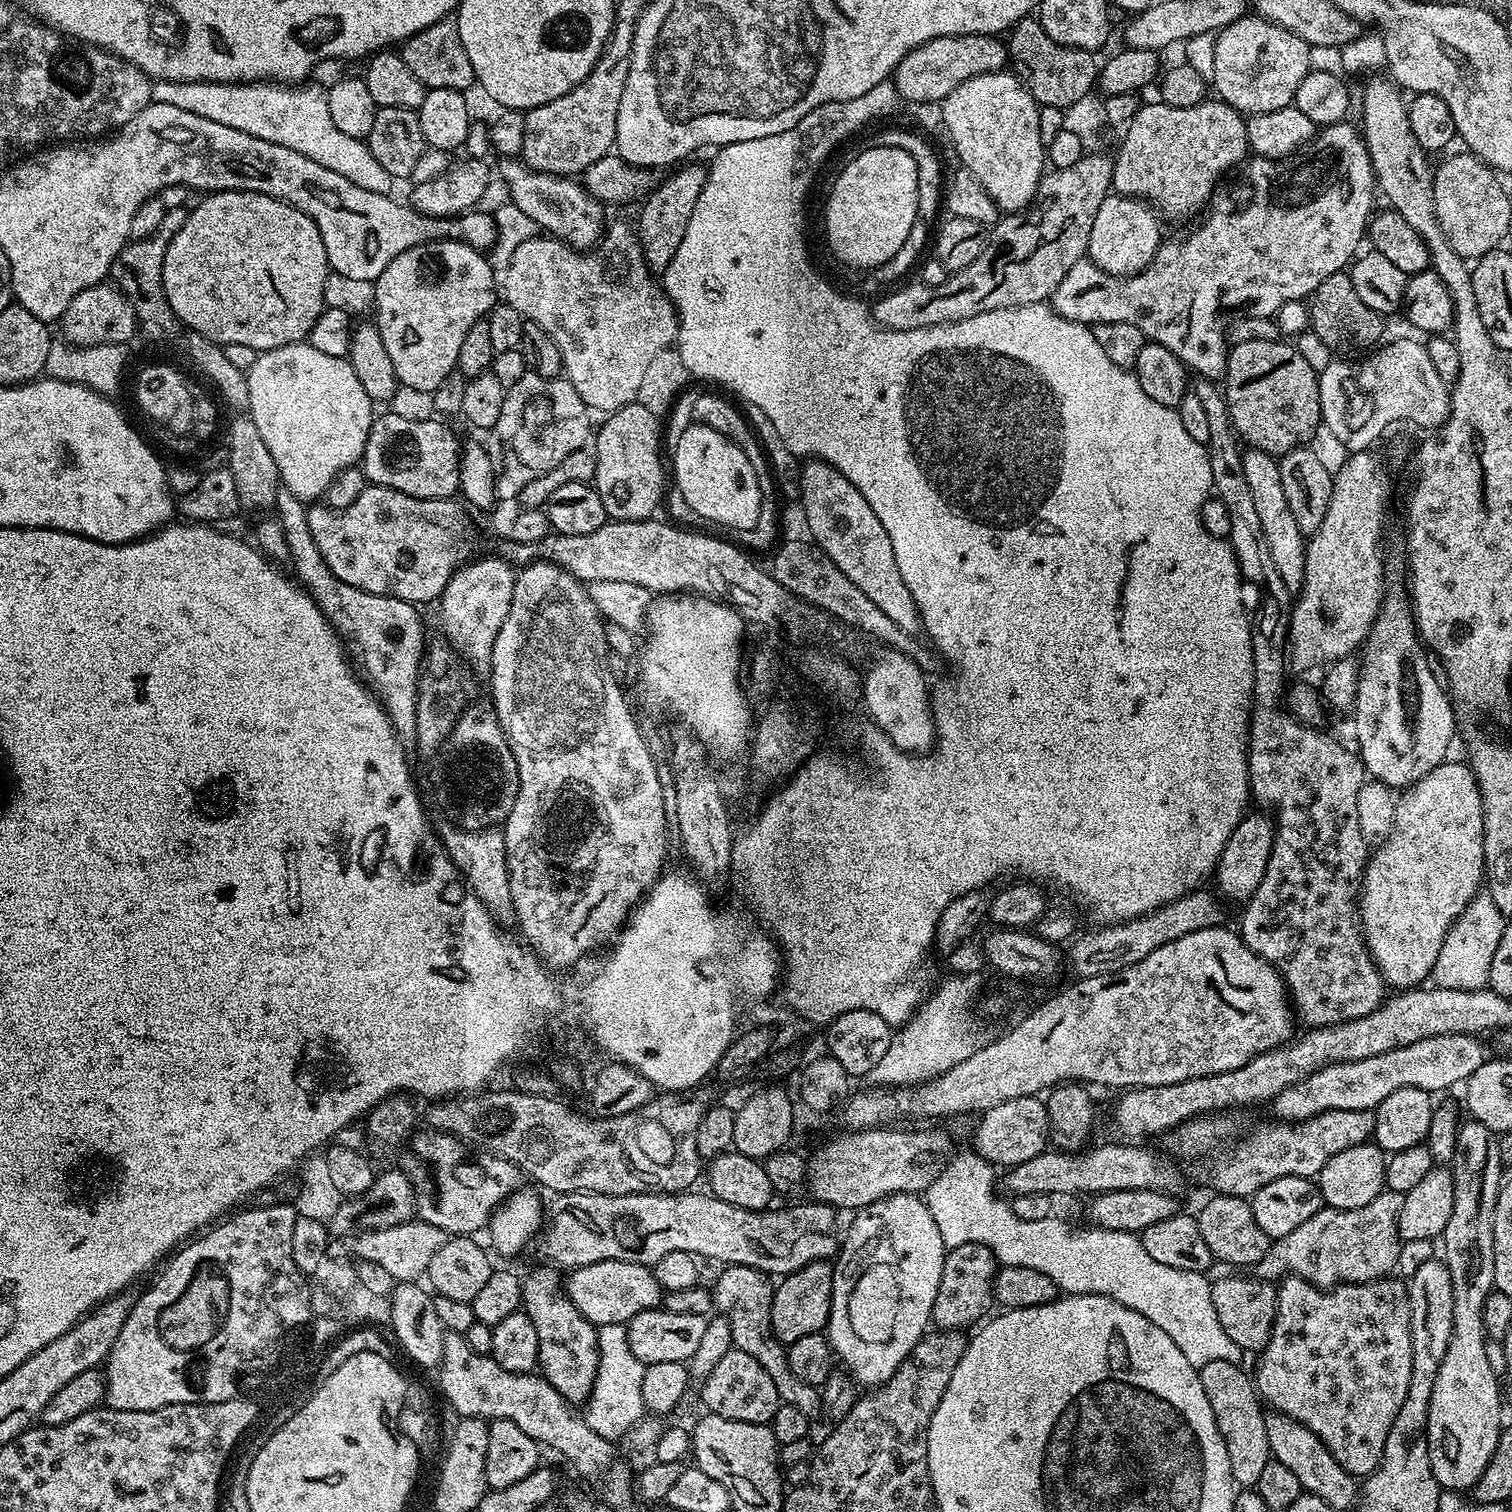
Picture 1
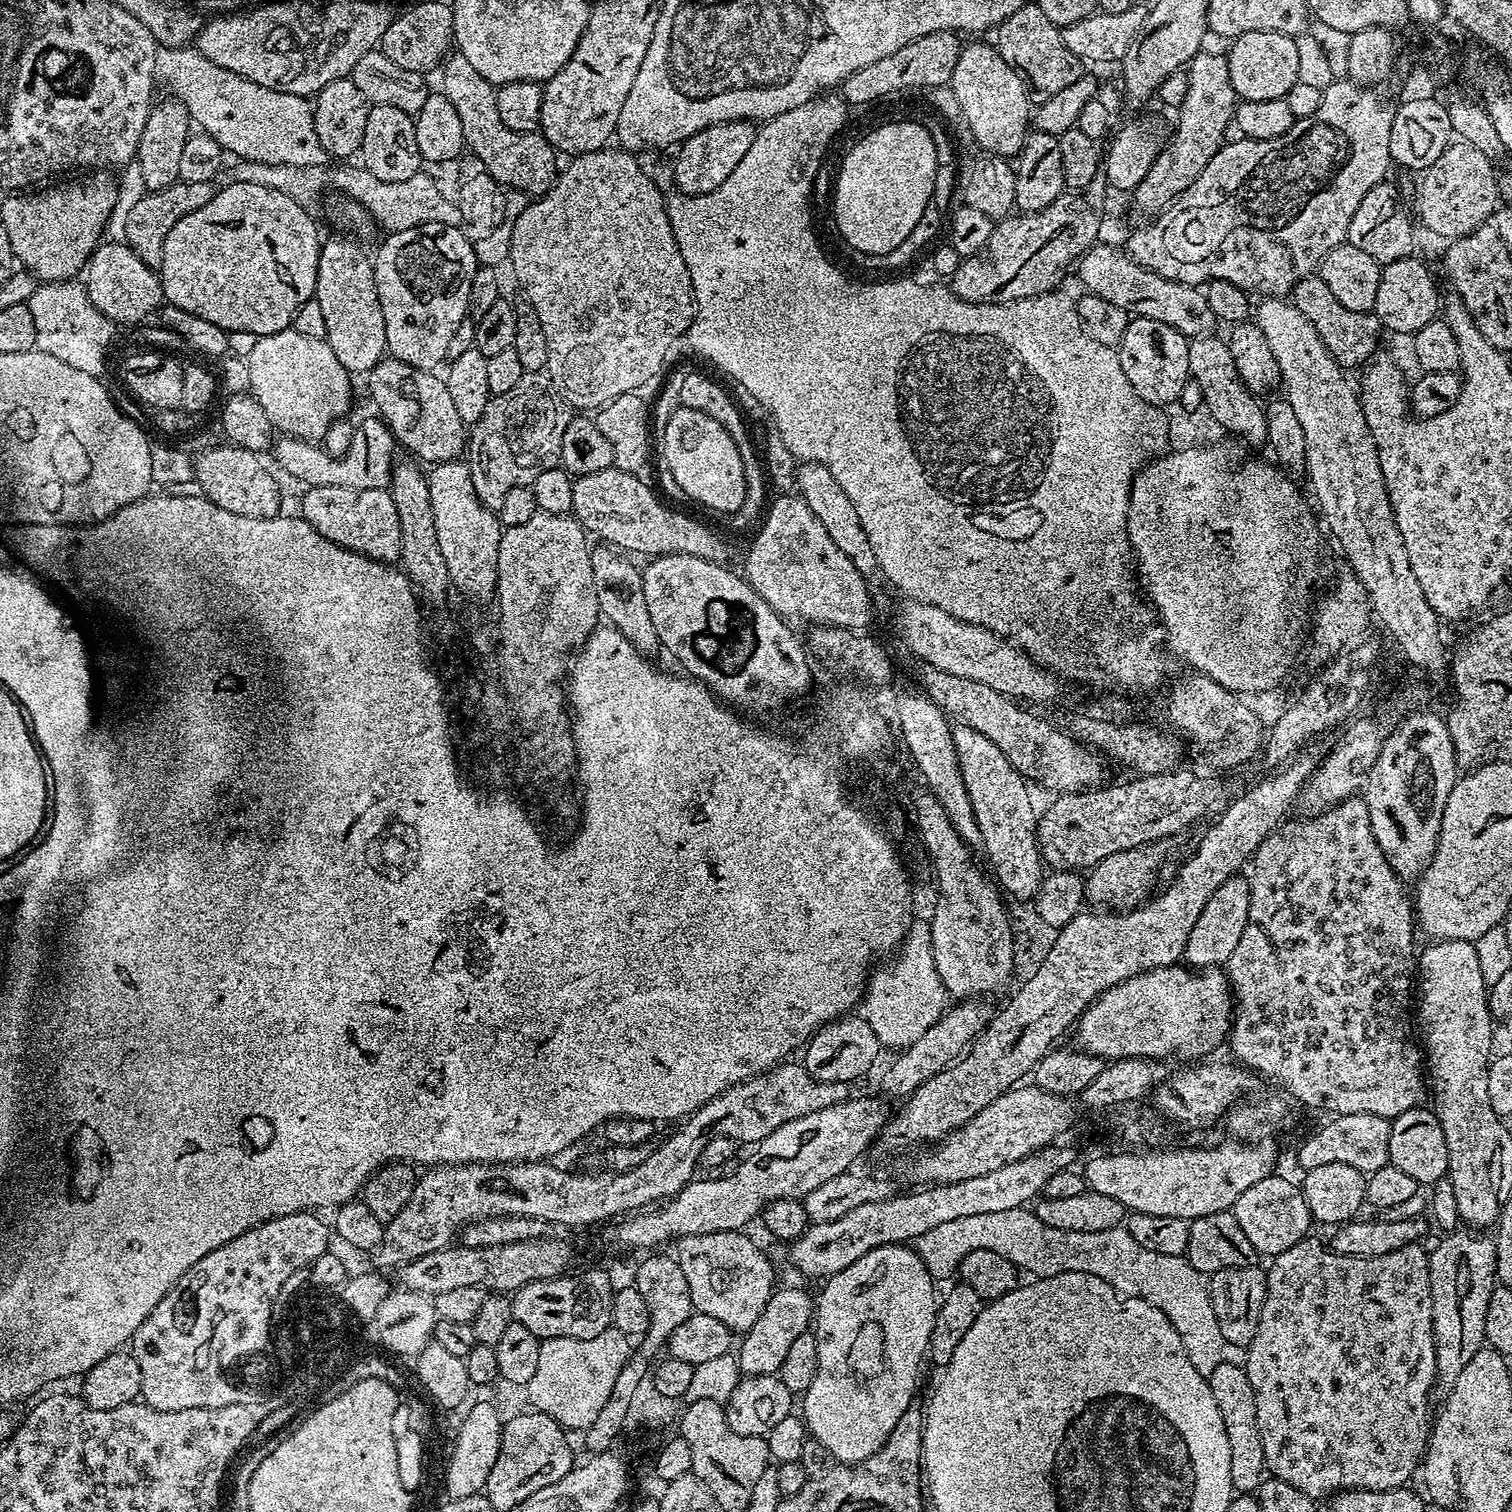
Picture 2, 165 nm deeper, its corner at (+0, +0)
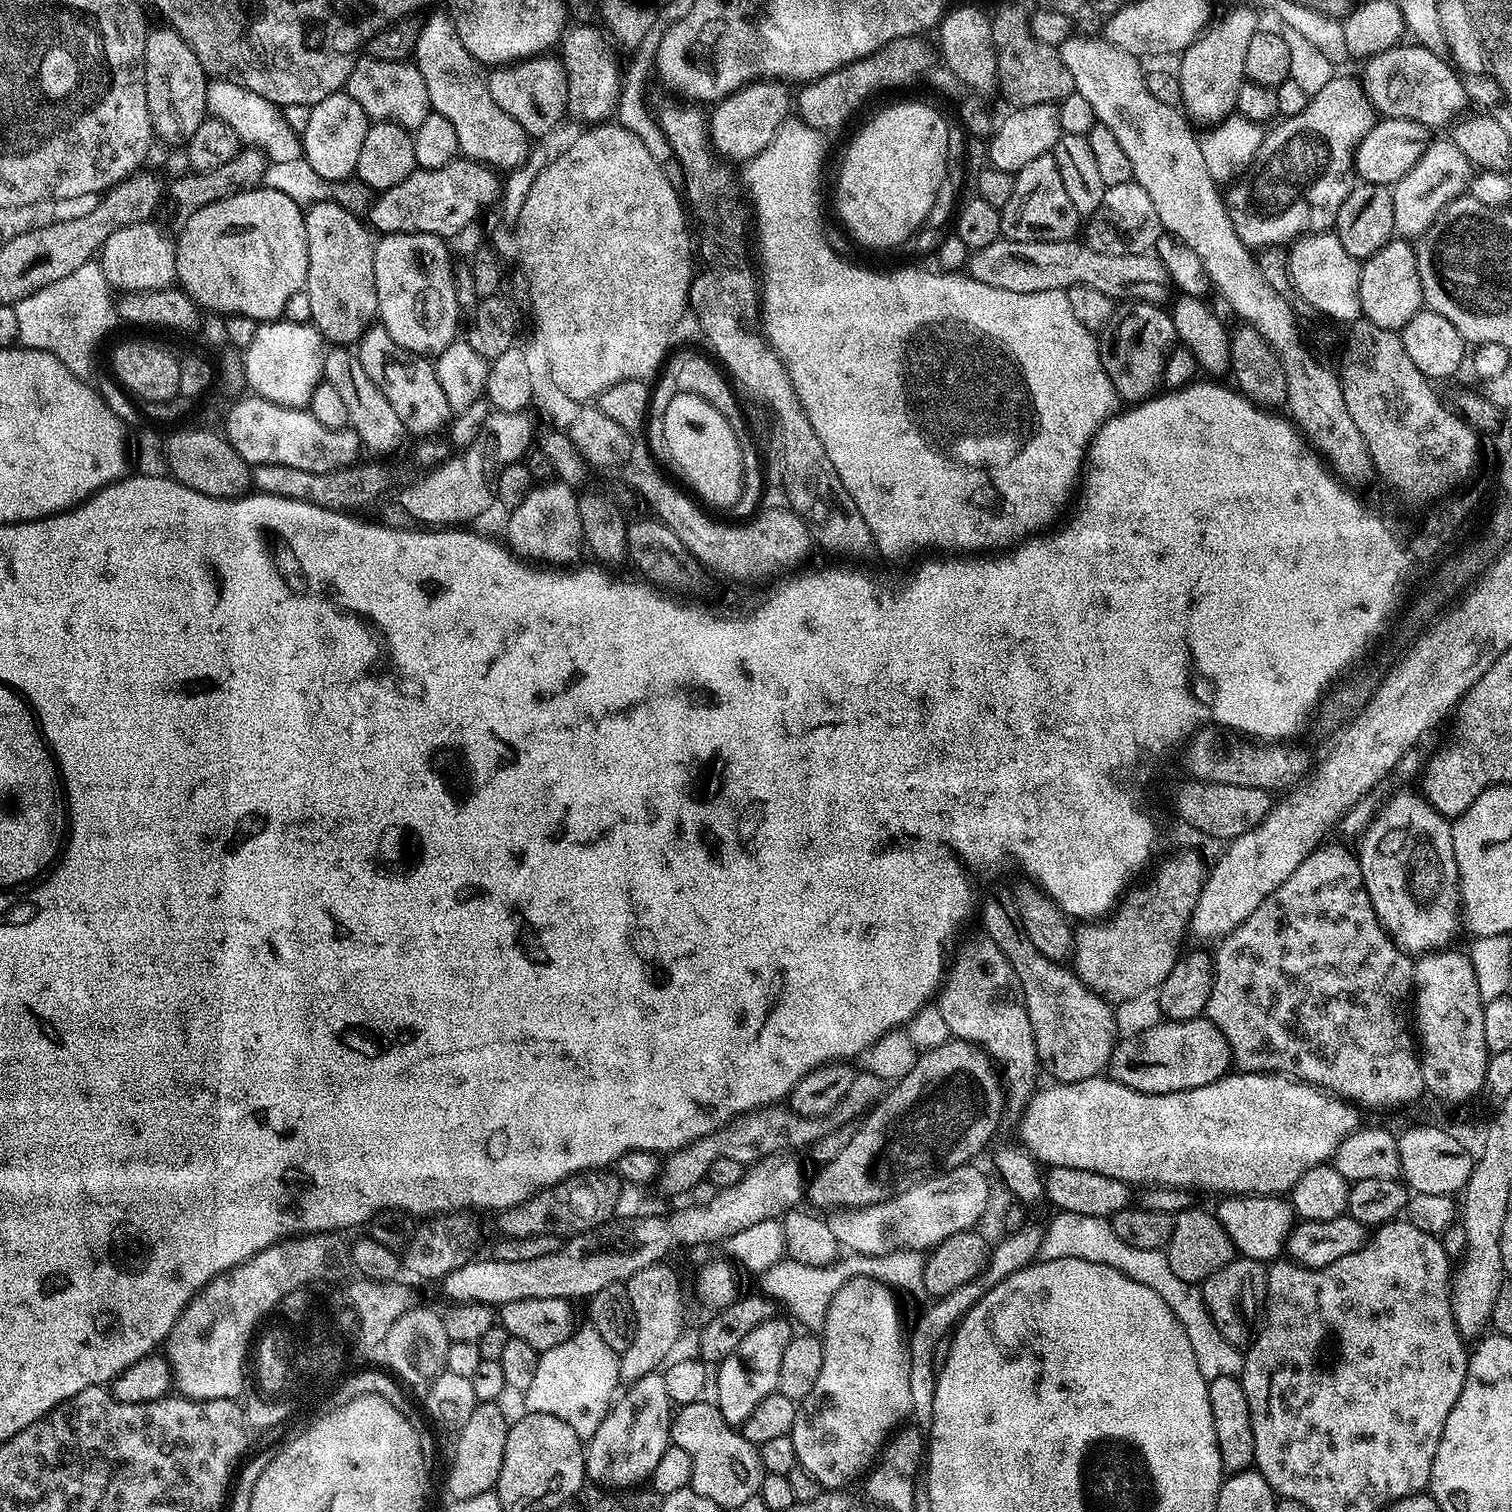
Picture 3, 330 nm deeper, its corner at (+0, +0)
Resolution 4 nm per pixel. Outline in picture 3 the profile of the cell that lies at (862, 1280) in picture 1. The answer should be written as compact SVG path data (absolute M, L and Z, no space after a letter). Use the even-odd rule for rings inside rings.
M859 1276L838 1290L826 1312L822 1370L810 1394L799 1401L790 1433L797 1465L807 1471L821 1489L840 1490L856 1475L859 1477L877 1459L890 1433L899 1429L912 1411L908 1346L905 1333L900 1333L900 1312L891 1295L885 1285Z

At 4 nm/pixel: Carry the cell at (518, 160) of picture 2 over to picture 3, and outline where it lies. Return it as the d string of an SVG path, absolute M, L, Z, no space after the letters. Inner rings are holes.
M447 11L435 12L431 13L433 16L428 21L425 19L421 23L414 53L416 68L426 82L426 94L431 111L442 114L442 118L450 118L454 126L454 134L458 134L460 152L467 159L479 160L480 163L497 170L519 168L528 158L530 147L528 133L522 130L522 126L518 126L518 122L514 122L514 118L510 118L510 114L506 114L506 110L502 110L502 106L498 106L498 102L494 102L494 98L490 98L485 65L479 64L470 54L470 50L462 46L462 38L458 38L458 30L454 26L451 15Z

